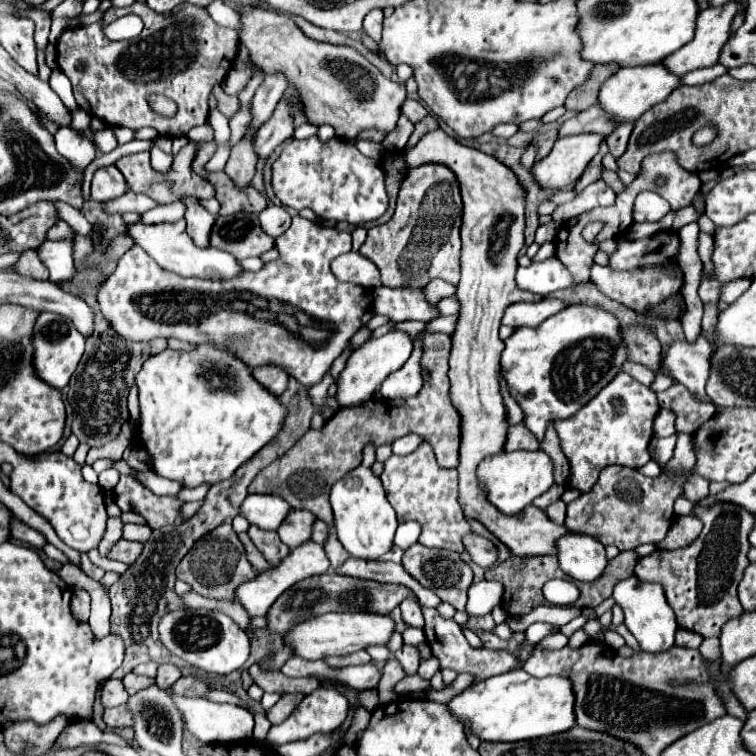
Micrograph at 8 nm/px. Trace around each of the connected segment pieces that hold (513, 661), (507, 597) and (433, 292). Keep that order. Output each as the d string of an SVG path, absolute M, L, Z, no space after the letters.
M423 607L423 613L425 613L425 637L427 637L427 645L431 647L433 655L439 659L441 663L441 669L453 669L457 673L469 673L473 675L473 683L479 683L487 677L493 677L493 675L499 675L499 673L507 673L507 671L513 671L517 667L521 667L521 657L511 653L511 651L493 651L493 649L473 649L461 627L451 619L443 619L437 609L429 609L429 607Z
M541 555L541 557L509 557L505 563L499 563L499 565L491 567L491 569L487 569L485 571L485 579L495 579L495 581L501 581L505 585L503 607L513 617L527 615L531 609L535 609L535 607L545 603L541 587L547 581L551 579L571 581L571 578L559 569L557 557L549 557L549 555Z
M435 279L435 281L431 281L429 285L427 285L427 299L429 299L429 303L437 303L439 299L443 299L443 297L451 297L451 295L455 295L455 285L451 285L451 283L447 283L447 281L443 281L443 279Z

